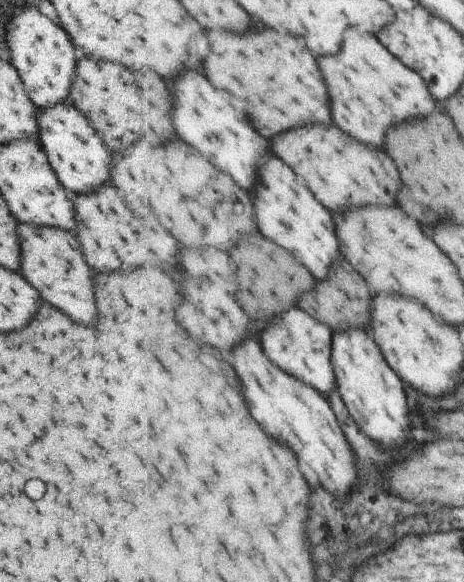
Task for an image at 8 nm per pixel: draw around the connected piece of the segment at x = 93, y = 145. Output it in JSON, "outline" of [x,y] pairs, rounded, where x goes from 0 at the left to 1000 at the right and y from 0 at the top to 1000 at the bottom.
{"outline":[[[123,177],[116,184],[80,189],[78,201],[82,247],[144,332],[190,332],[233,308],[233,259],[172,191],[155,180]]]}

